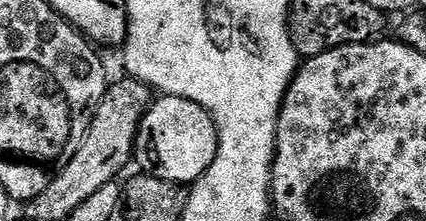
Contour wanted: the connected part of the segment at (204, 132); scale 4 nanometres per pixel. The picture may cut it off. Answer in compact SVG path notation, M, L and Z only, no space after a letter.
M164 94L156 98L143 119L145 139L155 150L153 174L174 183L194 185L219 156L219 130L204 107L185 97Z

